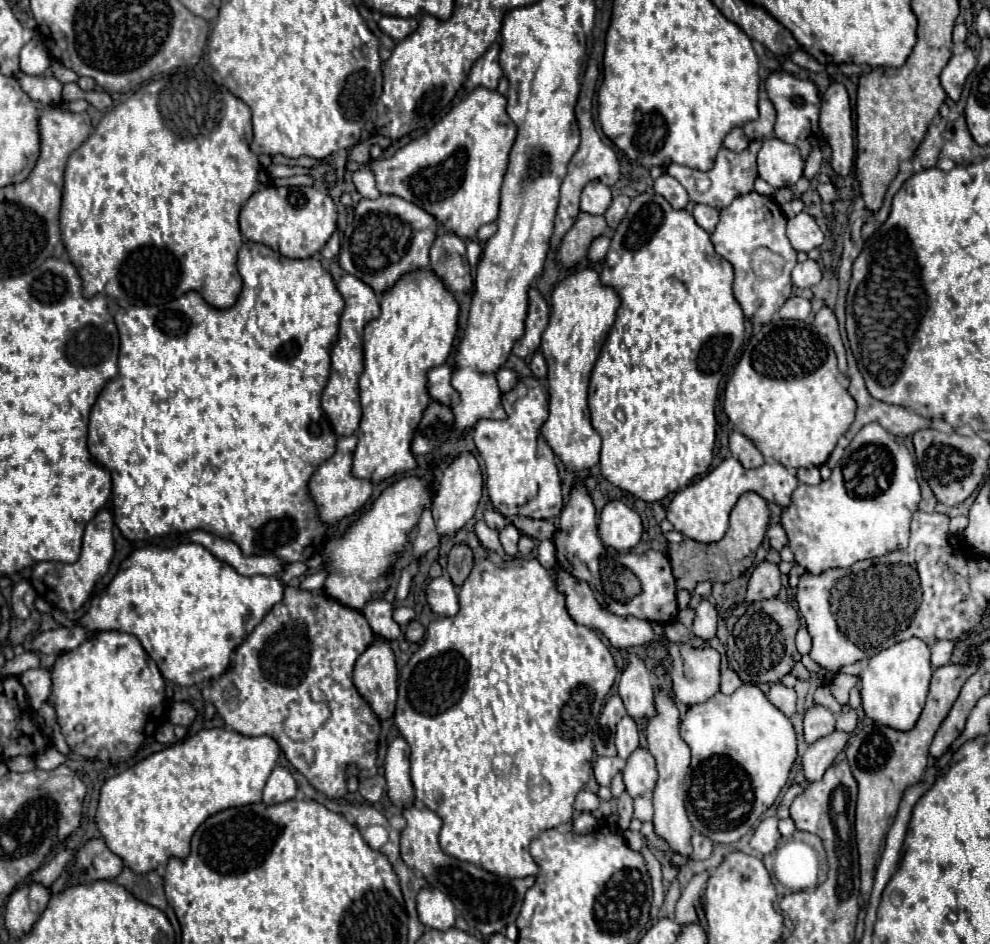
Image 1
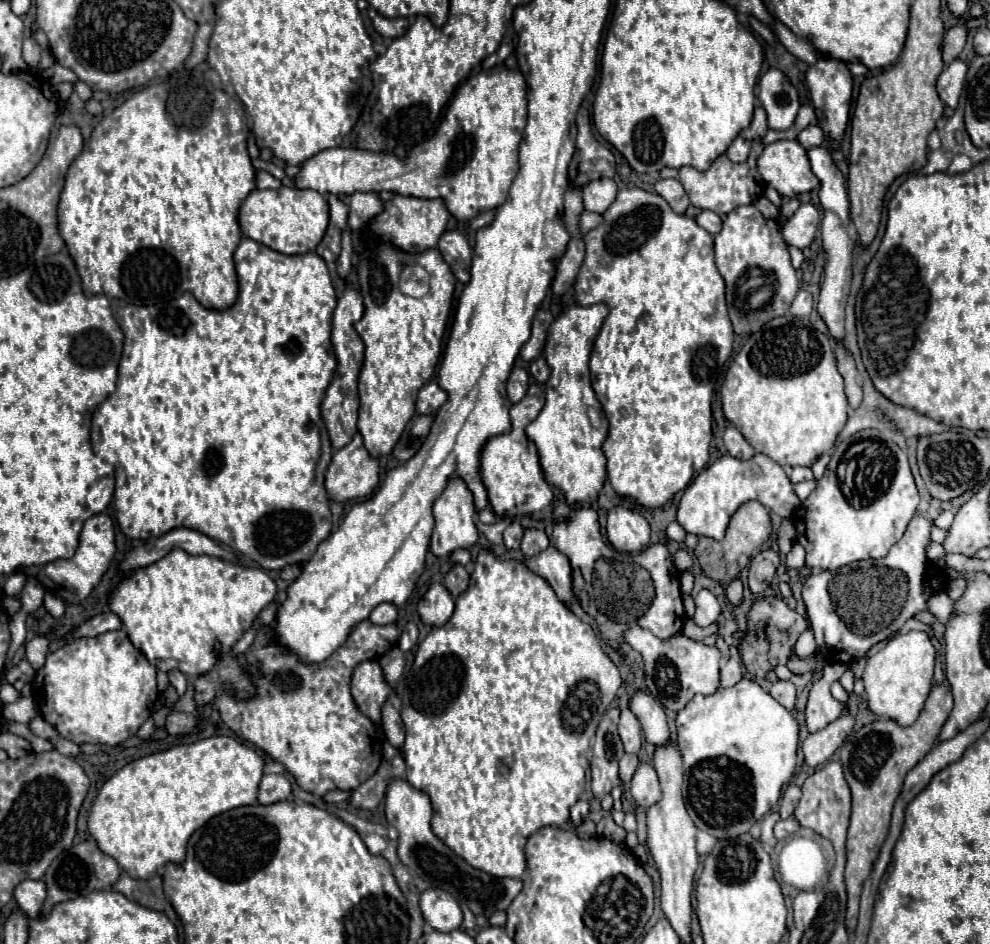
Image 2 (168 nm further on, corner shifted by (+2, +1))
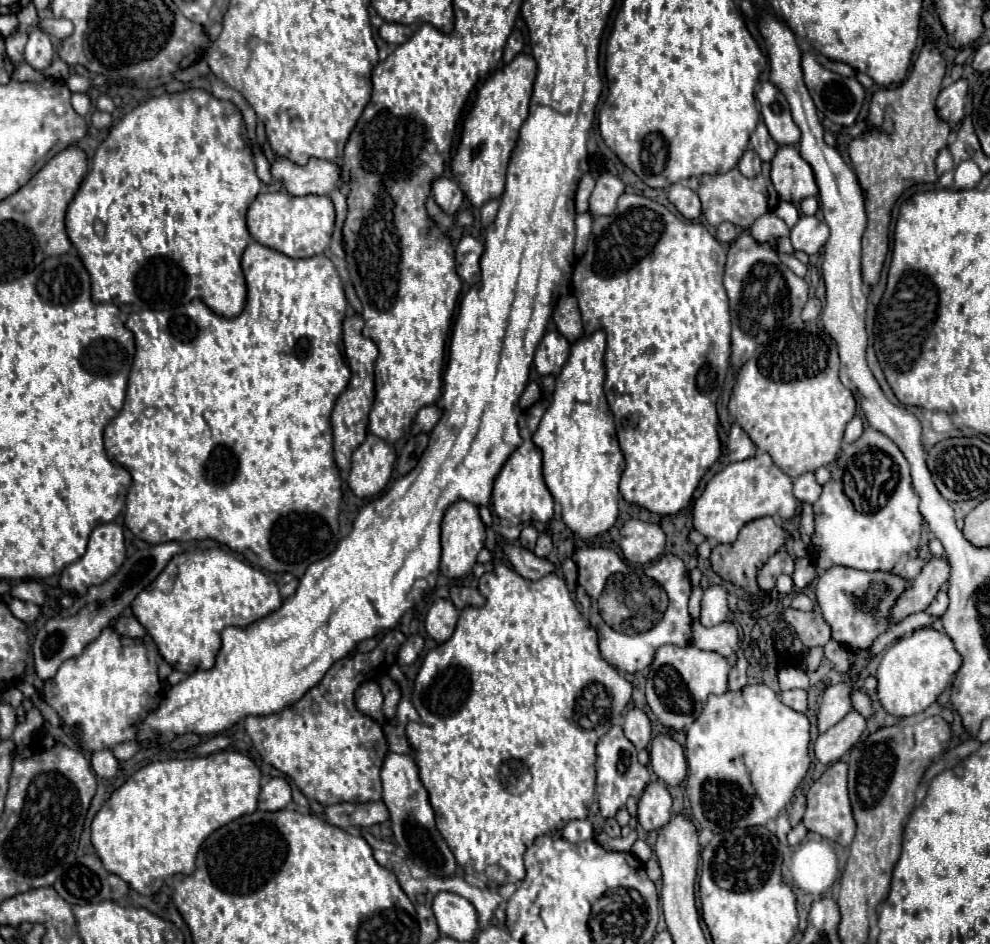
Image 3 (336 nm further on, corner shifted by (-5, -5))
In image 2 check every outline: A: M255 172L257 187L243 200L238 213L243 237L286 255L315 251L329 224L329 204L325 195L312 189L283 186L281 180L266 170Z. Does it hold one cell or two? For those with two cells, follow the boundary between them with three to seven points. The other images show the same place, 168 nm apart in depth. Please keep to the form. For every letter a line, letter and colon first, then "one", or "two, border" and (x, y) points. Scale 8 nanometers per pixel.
A: two, border (280, 184), (277, 188), (257, 188)

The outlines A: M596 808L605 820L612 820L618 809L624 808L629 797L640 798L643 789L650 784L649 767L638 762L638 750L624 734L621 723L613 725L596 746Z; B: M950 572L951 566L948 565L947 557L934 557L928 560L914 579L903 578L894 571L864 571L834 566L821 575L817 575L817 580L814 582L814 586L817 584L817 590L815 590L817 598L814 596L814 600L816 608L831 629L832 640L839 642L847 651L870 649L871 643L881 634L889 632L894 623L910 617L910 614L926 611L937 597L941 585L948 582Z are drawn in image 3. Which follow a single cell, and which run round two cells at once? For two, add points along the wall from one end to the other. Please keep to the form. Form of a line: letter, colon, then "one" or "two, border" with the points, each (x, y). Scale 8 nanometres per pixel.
A: one
B: two, border (912, 579), (910, 585), (895, 600), (890, 610), (890, 620), (893, 623)

